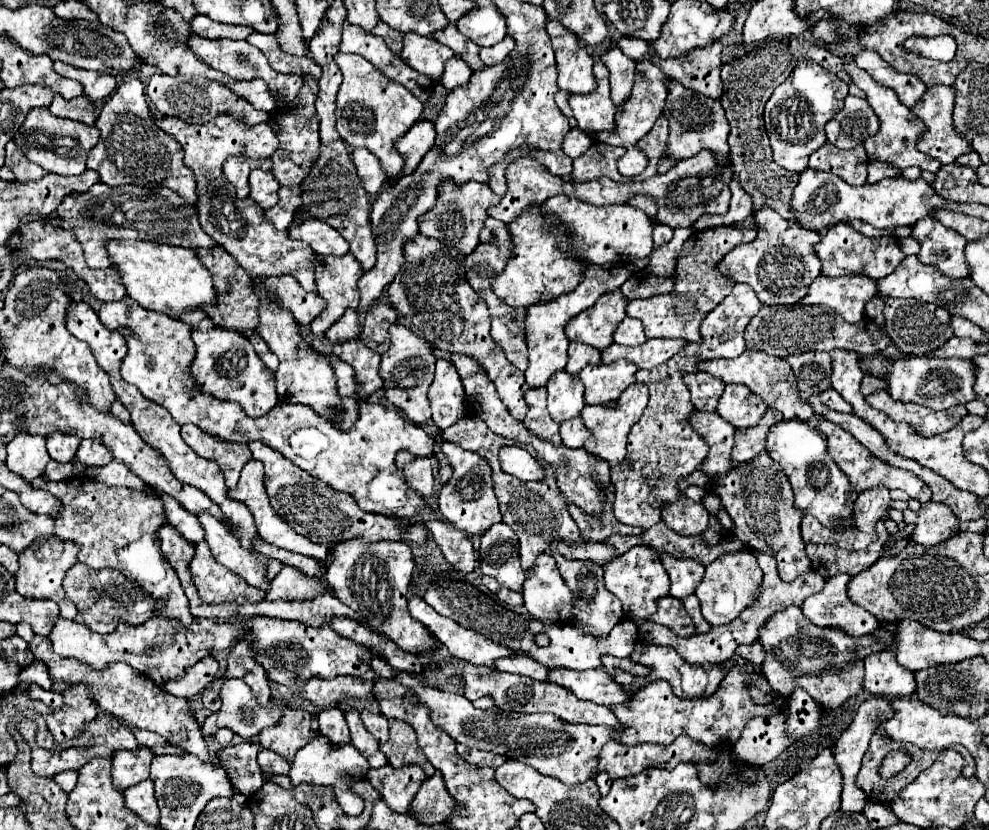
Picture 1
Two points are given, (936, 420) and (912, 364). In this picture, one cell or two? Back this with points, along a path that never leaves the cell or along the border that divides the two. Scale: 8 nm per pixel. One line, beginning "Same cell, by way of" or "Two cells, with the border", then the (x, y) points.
Two cells, with the border (886, 390), (895, 401), (924, 405), (929, 407), (929, 409), (933, 409), (933, 411), (942, 411), (957, 405), (965, 406)

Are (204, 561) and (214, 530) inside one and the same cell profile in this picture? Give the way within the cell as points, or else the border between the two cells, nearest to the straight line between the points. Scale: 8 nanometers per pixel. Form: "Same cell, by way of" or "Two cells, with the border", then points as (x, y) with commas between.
Two cells, with the border (204, 540), (209, 544), (213, 557), (221, 565), (230, 569), (230, 572), (240, 575), (249, 585), (258, 587), (266, 592)

